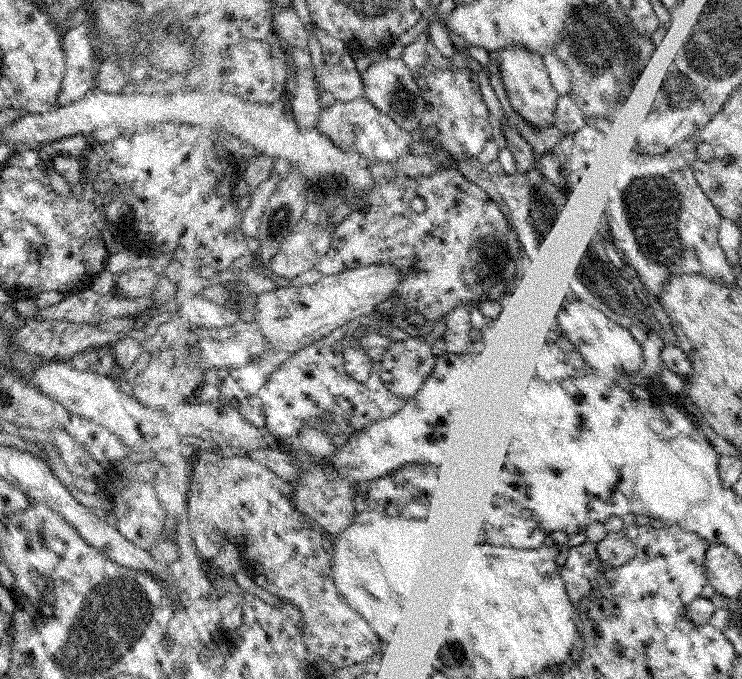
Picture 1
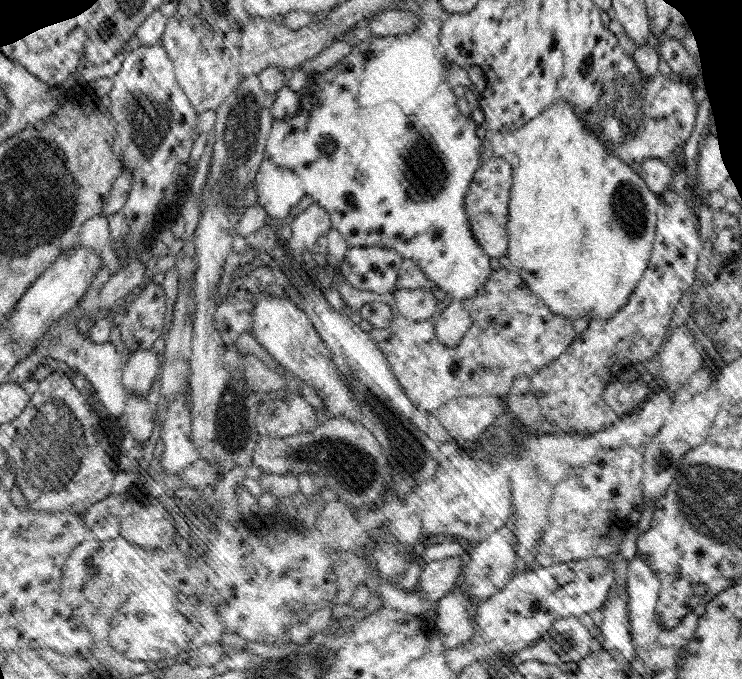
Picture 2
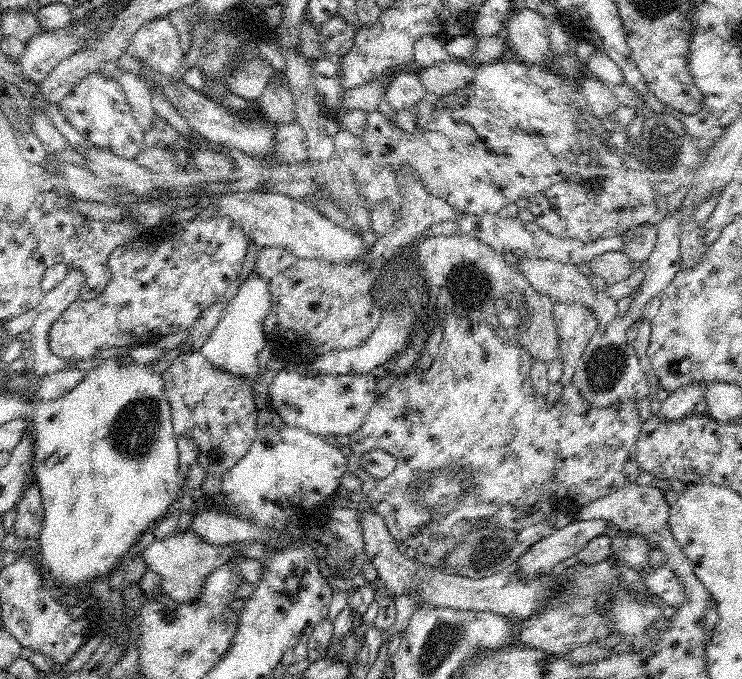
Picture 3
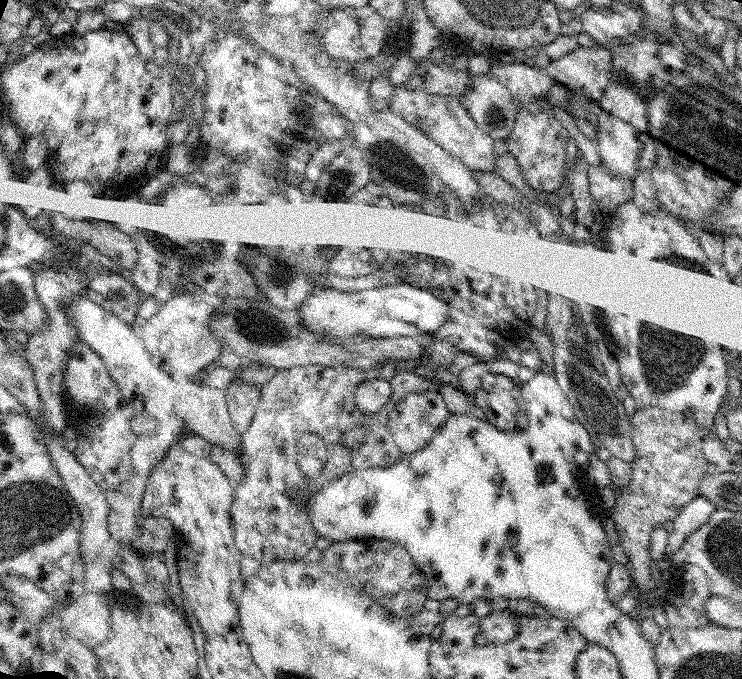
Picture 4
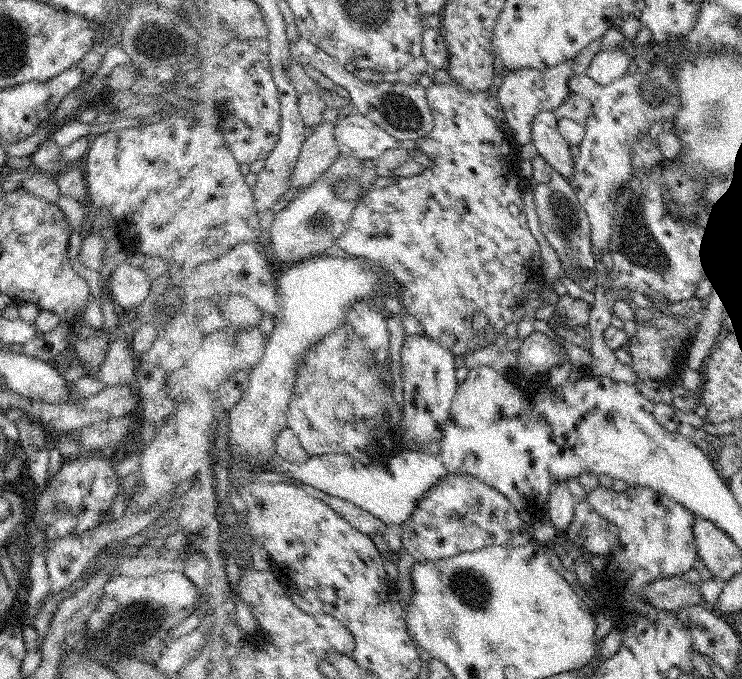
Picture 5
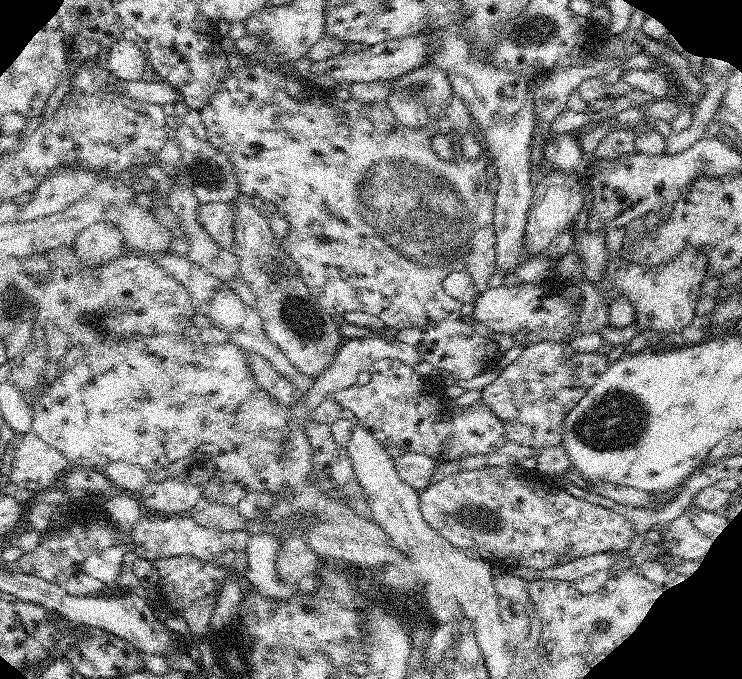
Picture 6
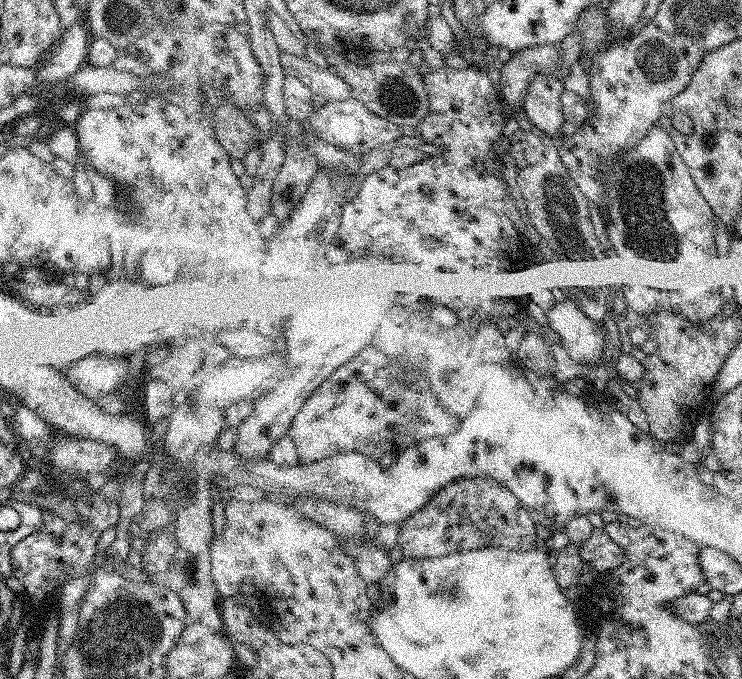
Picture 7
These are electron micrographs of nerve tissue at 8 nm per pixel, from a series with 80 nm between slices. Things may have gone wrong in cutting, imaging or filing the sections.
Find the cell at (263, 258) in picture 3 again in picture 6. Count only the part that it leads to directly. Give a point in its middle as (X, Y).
(415, 468)

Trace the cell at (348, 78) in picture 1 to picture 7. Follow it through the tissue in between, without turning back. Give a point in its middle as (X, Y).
(330, 85)

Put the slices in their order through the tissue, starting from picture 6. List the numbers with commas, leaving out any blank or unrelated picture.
6, 3, 5, 7, 1, 4, 2

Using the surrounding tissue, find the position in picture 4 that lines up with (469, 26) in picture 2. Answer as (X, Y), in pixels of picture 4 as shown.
(558, 651)

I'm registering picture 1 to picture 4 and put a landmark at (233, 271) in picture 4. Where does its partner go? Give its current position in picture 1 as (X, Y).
(193, 301)

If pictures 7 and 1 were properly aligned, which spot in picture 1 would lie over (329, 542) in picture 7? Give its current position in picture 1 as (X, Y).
(302, 496)

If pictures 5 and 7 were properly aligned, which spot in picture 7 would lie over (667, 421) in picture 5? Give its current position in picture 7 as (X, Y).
(675, 473)

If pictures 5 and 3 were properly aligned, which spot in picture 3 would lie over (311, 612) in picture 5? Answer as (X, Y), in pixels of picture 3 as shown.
(112, 262)

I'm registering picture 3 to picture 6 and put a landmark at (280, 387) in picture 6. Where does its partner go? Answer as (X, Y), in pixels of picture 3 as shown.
(428, 212)

